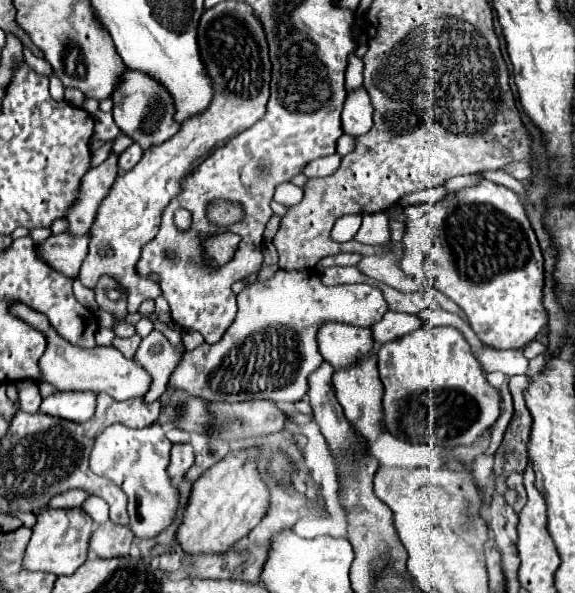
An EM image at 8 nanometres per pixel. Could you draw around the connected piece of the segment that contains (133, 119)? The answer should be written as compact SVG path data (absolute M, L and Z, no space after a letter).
M127 70L123 74L123 82L113 92L113 102L115 102L113 106L115 124L143 150L163 144L165 140L169 140L169 136L175 136L179 132L179 124L173 120L175 108L173 108L171 96L165 92L165 88L161 88L157 82L149 80L149 76L141 72Z

